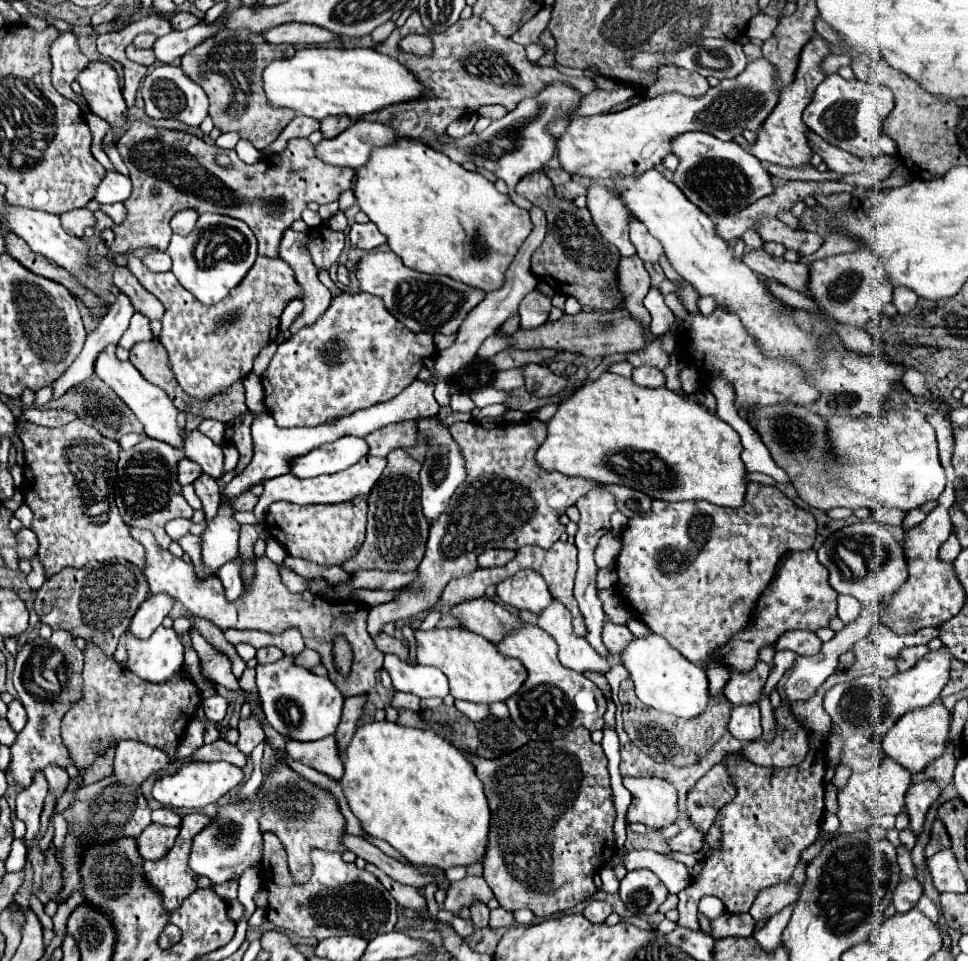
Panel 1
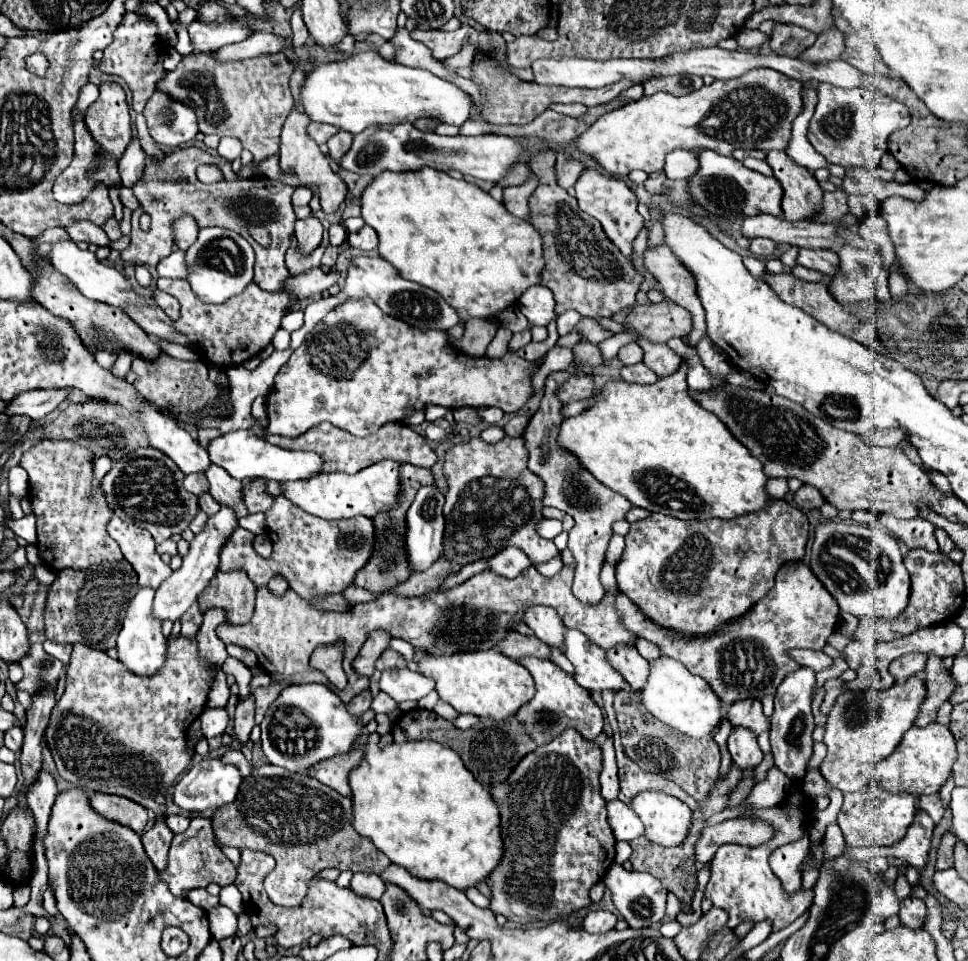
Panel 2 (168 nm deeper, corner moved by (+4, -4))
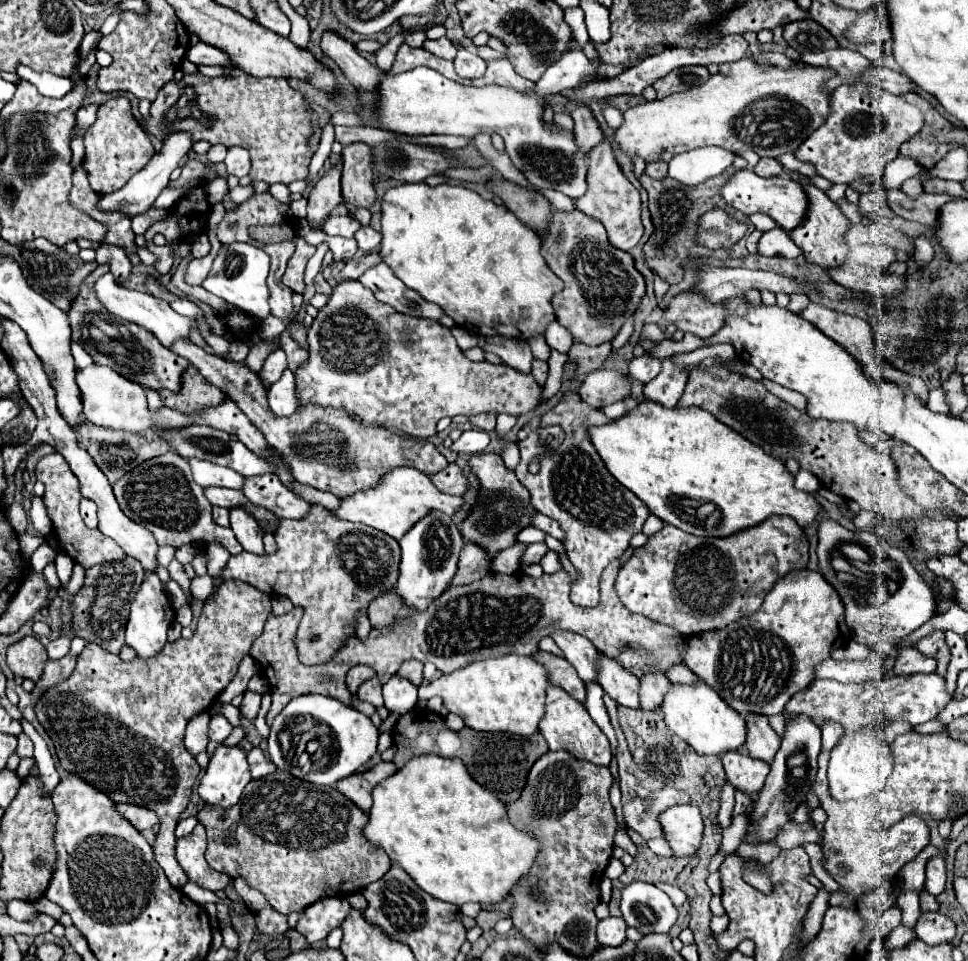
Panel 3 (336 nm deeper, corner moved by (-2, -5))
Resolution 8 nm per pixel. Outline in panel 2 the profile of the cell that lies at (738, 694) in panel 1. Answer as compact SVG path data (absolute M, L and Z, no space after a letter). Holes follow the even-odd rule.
M737 701L727 711L727 721L733 727L745 727L755 735L769 729L769 719L761 711L761 701Z

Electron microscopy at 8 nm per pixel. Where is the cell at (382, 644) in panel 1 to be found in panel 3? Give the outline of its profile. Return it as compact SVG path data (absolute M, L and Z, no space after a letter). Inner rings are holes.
M417 660L403 662L397 674L399 674L399 676L403 676L403 678L407 678L407 680L411 680L415 686L419 686L419 684L421 684L421 680L423 680L423 664L421 664L421 662L417 662Z

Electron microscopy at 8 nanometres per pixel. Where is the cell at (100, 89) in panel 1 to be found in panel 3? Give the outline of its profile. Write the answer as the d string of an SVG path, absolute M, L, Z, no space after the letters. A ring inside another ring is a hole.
M117 96L107 100L99 112L95 124L85 132L85 160L83 166L89 174L89 184L99 194L109 194L125 186L125 182L139 172L149 158L153 156L155 148L149 136L143 132L135 116L131 114L131 102L125 96Z

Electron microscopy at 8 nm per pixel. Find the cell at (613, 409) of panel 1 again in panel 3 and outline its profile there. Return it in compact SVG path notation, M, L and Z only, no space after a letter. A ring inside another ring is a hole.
M643 400L625 416L589 428L589 438L617 482L629 488L663 522L695 536L729 536L743 528L751 528L773 514L791 516L805 528L819 512L813 494L793 486L793 476L783 462L765 454L759 446L719 422L713 414L695 406L665 408L657 402Z

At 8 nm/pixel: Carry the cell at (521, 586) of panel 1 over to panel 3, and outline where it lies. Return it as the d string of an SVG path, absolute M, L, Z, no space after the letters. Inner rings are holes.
M555 630L551 634L555 644L561 648L565 660L575 666L579 678L583 682L595 682L595 660L597 660L597 648L589 638L581 634L573 634L571 630Z

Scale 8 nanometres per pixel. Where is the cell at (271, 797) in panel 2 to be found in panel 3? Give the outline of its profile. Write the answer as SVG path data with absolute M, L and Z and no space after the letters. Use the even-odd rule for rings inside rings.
M275 770L265 778L251 780L243 790L241 802L235 806L205 806L197 818L207 828L209 866L229 874L231 878L243 876L251 888L263 892L269 904L285 916L311 906L325 896L359 892L391 868L389 856L383 850L373 848L363 836L367 812L357 808L333 786L317 786L307 780L293 778L291 774L285 774L285 770Z

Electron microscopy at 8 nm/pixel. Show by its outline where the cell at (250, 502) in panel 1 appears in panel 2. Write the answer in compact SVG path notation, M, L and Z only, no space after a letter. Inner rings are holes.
M257 479L257 481L249 481L245 485L245 505L249 509L249 513L257 513L257 511L267 511L273 505L273 497L265 491L267 481Z

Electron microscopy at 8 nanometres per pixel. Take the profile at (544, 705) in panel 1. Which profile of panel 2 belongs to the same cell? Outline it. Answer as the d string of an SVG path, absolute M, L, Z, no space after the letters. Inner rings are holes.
M535 657L519 659L519 663L523 663L529 669L531 677L535 679L537 693L525 705L525 709L517 713L517 719L527 725L527 733L531 733L531 737L535 739L537 745L545 745L545 743L553 741L567 727L577 729L581 733L581 737L587 739L587 741L593 741L601 733L601 729L603 729L601 709L595 705L589 691L585 691L581 685L577 685L571 675L567 675L555 663L541 661L541 659L535 659Z

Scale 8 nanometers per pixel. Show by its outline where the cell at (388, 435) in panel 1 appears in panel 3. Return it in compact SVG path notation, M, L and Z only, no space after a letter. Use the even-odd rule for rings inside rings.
M181 338L169 346L171 352L187 358L213 386L223 390L237 406L247 414L247 418L257 426L265 440L277 448L293 478L301 484L327 490L335 496L349 496L357 490L367 490L379 482L383 474L395 466L413 466L423 474L431 476L443 470L449 462L447 458L427 440L401 436L385 428L365 428L351 420L343 410L305 406L293 416L279 418L271 412L267 404L267 390L263 388L261 378L247 366L247 362L227 362L219 356L207 354L201 346L193 344L189 338Z

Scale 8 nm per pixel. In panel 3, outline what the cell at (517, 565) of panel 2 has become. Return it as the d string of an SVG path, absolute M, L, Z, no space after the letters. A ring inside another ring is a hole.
M527 544L525 552L523 552L523 556L521 556L521 568L523 568L523 566L529 566L529 564L537 564L547 550L549 550L549 548L547 548L545 544Z

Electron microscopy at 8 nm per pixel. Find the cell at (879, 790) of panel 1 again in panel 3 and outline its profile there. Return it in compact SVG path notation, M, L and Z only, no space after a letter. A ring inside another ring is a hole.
M829 752L819 754L819 772L815 782L811 784L811 792L819 798L821 808L827 812L827 822L825 822L825 840L829 840L835 848L839 848L839 854L831 854L829 850L825 852L825 866L829 874L841 884L841 888L863 894L871 890L879 878L891 876L895 878L899 868L907 862L911 862L927 844L929 844L929 828L923 818L917 818L917 814L907 814L905 820L899 820L887 830L881 832L859 832L859 820L851 816L851 800L837 802L829 798L829 782L827 782L827 762L829 762Z

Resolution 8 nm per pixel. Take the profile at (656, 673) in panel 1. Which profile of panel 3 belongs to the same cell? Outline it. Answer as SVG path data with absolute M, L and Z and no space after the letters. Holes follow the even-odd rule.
M697 680L691 686L671 684L659 710L663 712L665 724L671 728L671 732L683 738L697 754L723 754L745 744L745 718L731 706L727 706L725 700L703 680Z

